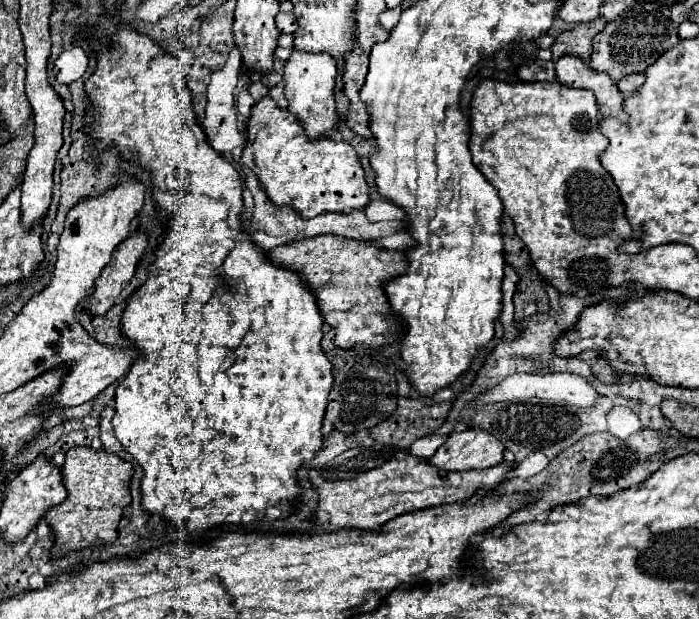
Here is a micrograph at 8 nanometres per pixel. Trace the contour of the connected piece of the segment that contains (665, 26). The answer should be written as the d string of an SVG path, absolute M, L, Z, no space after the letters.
M630 7L614 21L608 21L604 31L594 37L590 67L610 75L612 81L618 81L620 77L630 73L644 73L646 67L656 63L660 55L664 55L668 49L672 49L678 43L680 43L680 37L670 19L666 19L658 11L640 11Z

